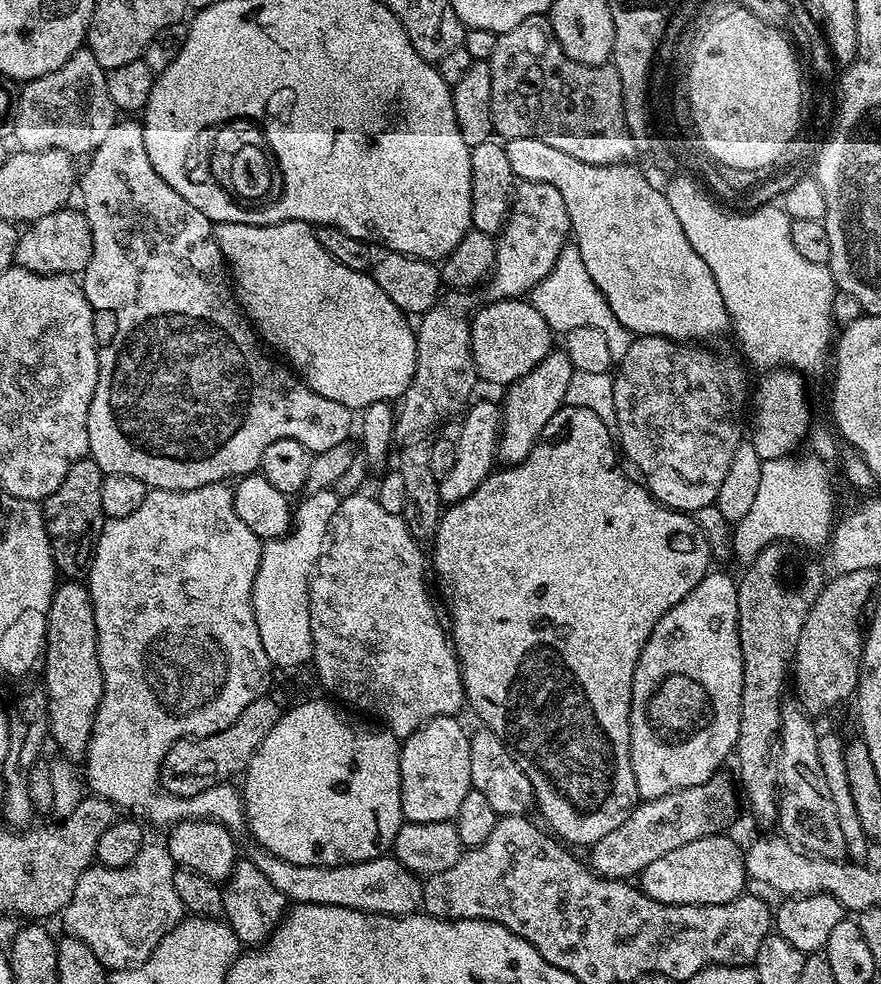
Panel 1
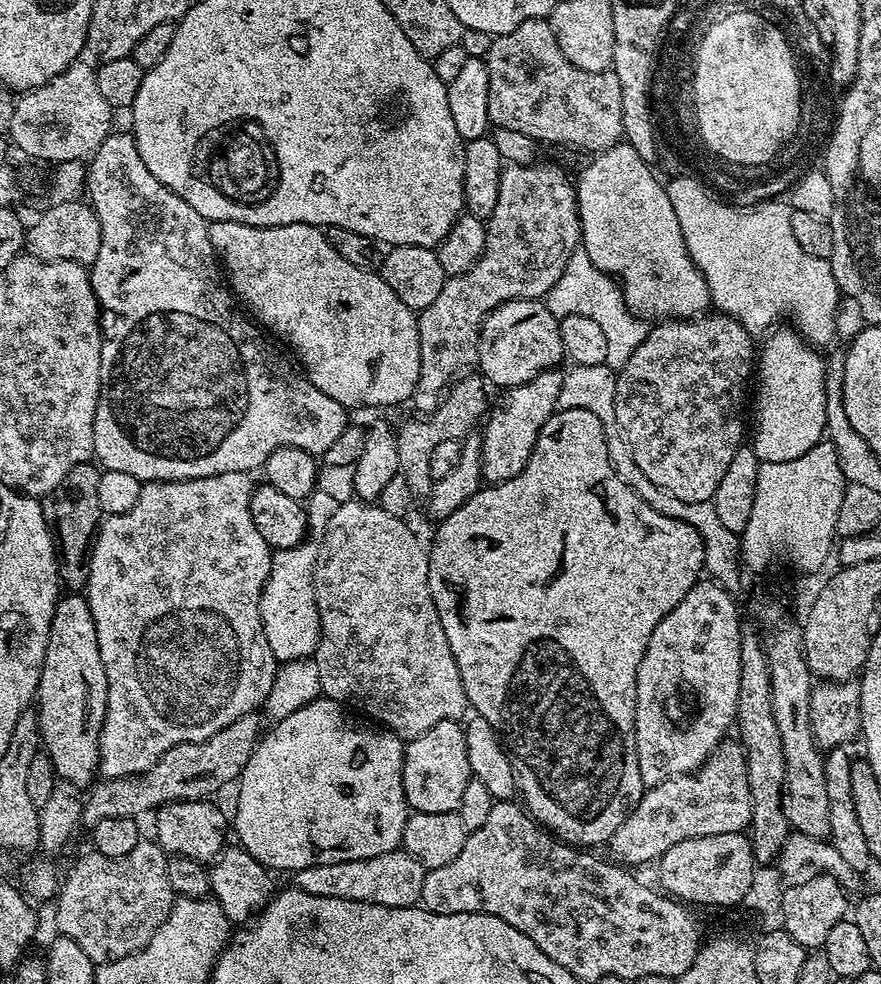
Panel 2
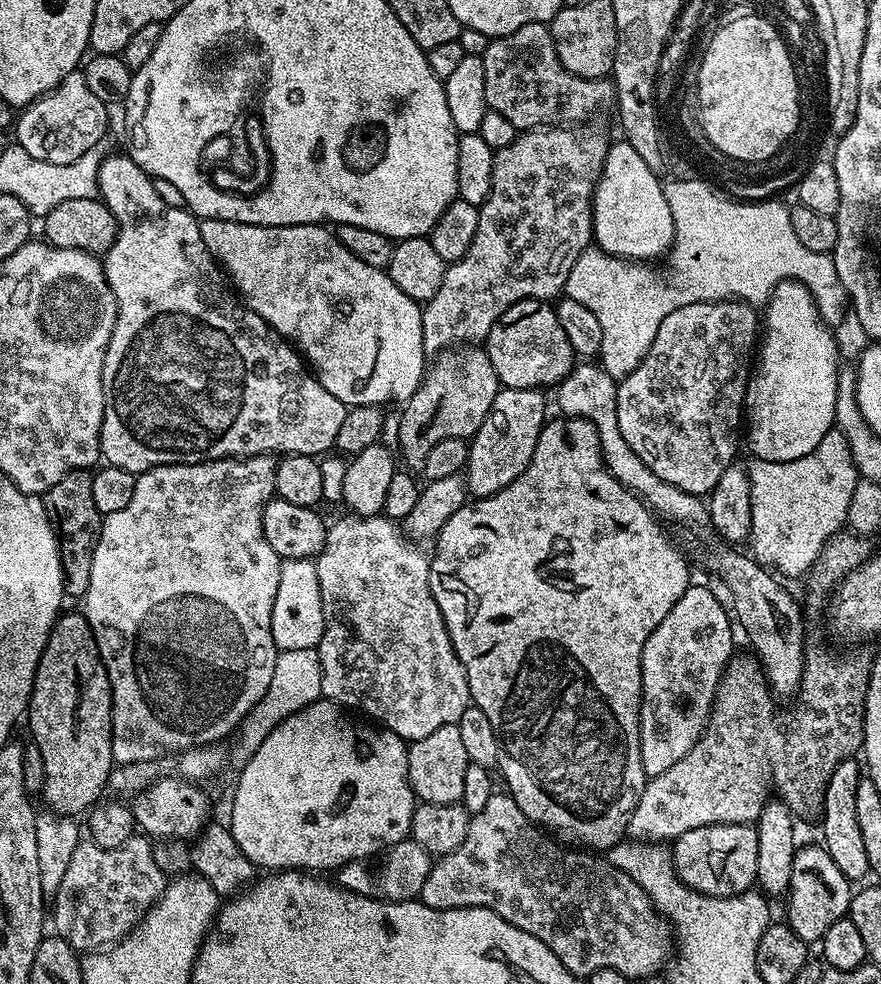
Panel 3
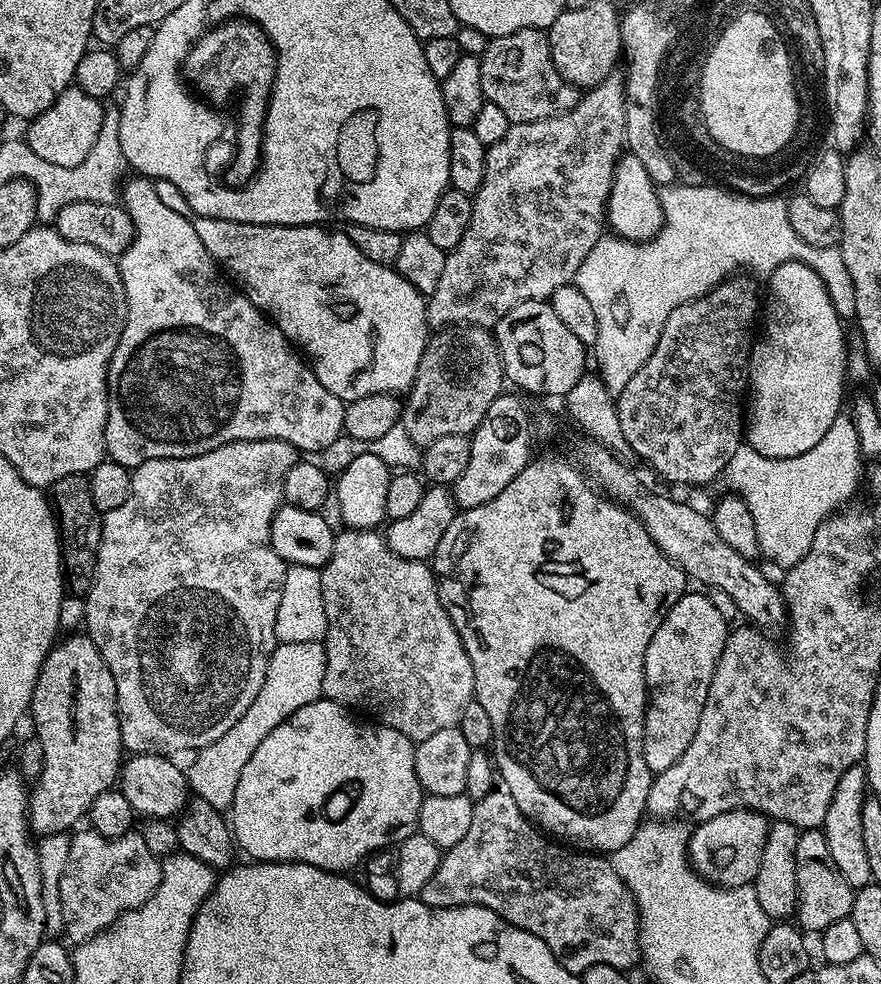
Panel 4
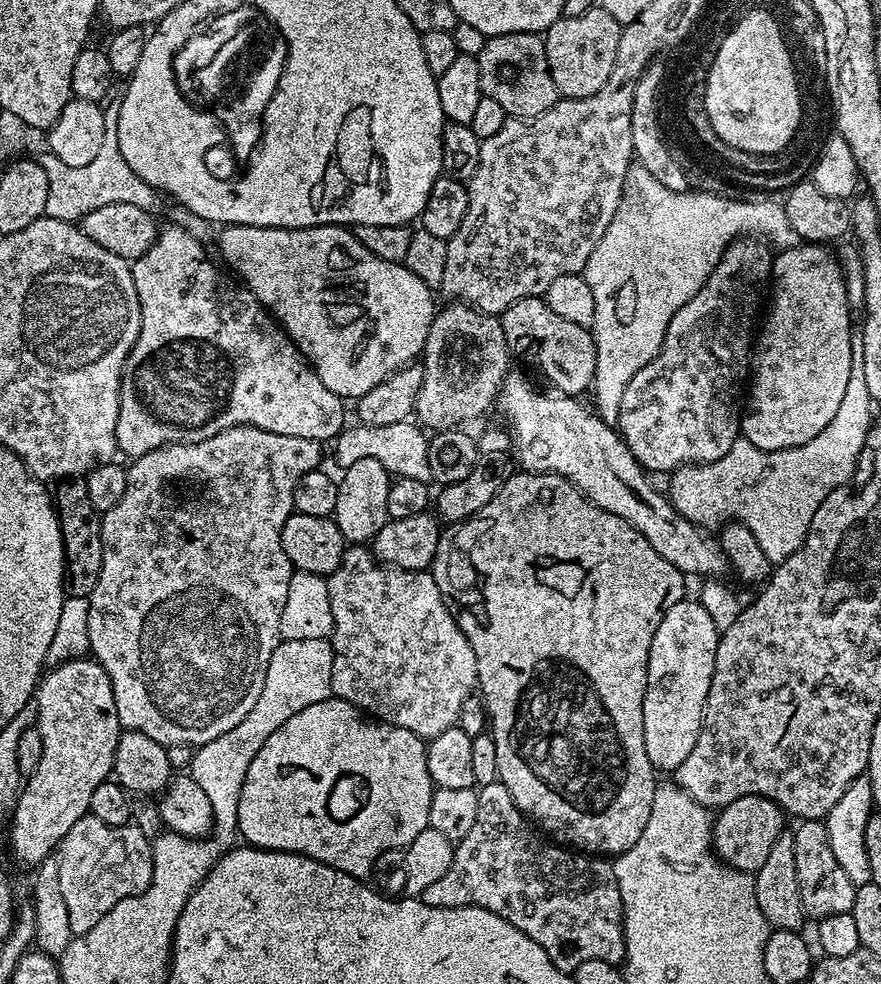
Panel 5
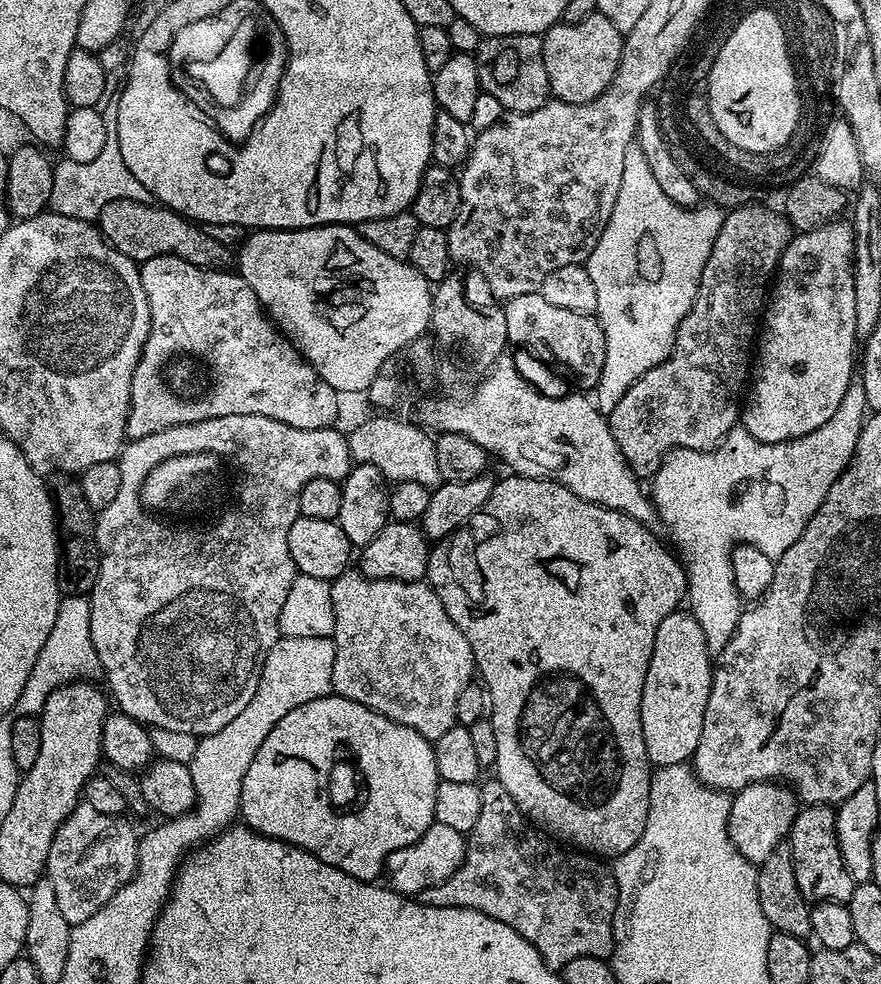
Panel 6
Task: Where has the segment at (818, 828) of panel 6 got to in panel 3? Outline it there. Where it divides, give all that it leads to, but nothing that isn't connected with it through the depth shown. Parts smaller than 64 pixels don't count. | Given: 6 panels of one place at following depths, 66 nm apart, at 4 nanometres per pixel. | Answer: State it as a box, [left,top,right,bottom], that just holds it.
[786,843,854,942]

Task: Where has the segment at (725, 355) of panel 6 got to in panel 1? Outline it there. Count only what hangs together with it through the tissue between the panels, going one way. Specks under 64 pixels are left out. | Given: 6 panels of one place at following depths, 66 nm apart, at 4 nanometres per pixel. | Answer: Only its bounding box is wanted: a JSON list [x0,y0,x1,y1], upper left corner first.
[613,336,750,514]

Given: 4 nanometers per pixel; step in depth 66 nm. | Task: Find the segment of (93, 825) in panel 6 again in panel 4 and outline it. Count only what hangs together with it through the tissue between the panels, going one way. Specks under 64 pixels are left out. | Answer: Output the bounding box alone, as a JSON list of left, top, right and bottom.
[61,830,161,945]

